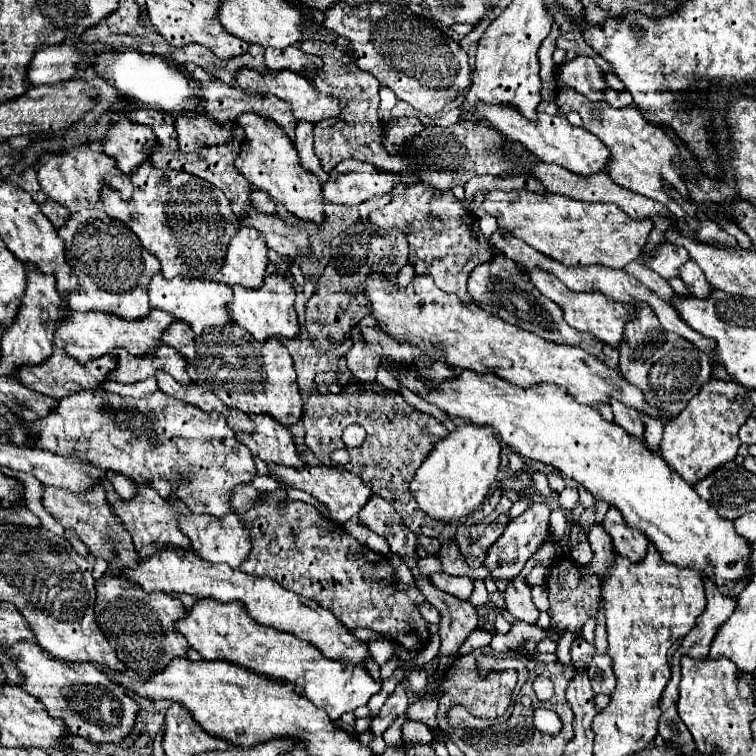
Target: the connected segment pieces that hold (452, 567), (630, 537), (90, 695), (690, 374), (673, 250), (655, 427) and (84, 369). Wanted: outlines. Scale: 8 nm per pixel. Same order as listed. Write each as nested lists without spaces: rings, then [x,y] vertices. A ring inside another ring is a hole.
[[[453,539],[441,545],[441,551],[437,553],[437,559],[441,561],[443,571],[447,571],[447,573],[451,573],[451,575],[469,575],[469,577],[473,577],[475,581],[478,579],[483,580],[483,584],[485,584],[486,579],[491,578],[490,571],[485,567],[481,566],[480,568],[471,569],[471,567],[465,563],[465,559],[463,559],[463,555],[459,553],[459,547],[455,545]]]
[[[617,509],[607,511],[603,519],[603,529],[611,537],[611,545],[617,555],[627,557],[631,563],[639,563],[645,557],[647,545],[649,545],[647,539],[643,537],[643,533],[633,531],[627,525],[623,525],[623,519],[619,517]]]
[[[29,641],[13,645],[7,649],[7,653],[13,661],[17,661],[25,677],[23,689],[43,701],[51,717],[63,717],[71,733],[93,743],[119,743],[131,735],[137,713],[141,711],[139,703],[131,699],[121,685],[103,675],[95,665],[67,665],[67,661],[47,655],[45,649],[31,645]]]
[[[633,301],[635,317],[625,325],[623,339],[619,343],[619,371],[627,381],[639,385],[651,405],[663,405],[671,413],[681,413],[691,397],[695,397],[703,383],[711,379],[711,363],[705,353],[699,353],[695,345],[683,341],[683,337],[665,331],[655,317],[653,309],[645,301]]]
[[[667,243],[667,245],[663,245],[663,249],[659,249],[659,257],[655,257],[655,261],[651,261],[651,269],[665,279],[675,279],[675,277],[679,277],[679,267],[685,265],[689,259],[691,257],[685,247]]]
[[[643,417],[643,421],[645,421],[645,439],[647,439],[645,443],[651,451],[657,451],[661,435],[663,435],[665,421],[651,421],[651,417]]]
[[[55,347],[53,355],[47,361],[43,361],[43,365],[27,365],[27,369],[19,369],[19,381],[23,385],[27,385],[29,389],[59,401],[81,389],[99,389],[105,381],[109,381],[109,373],[115,367],[117,367],[115,355],[99,357],[99,361],[89,361],[87,365],[79,365],[79,361],[71,361],[71,357],[67,357],[67,353],[63,353],[63,349]]]

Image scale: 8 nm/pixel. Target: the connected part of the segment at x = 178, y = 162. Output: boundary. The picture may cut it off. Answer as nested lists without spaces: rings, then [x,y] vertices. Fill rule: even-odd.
[[[235,139],[231,141],[231,143],[227,143],[227,145],[217,145],[215,149],[201,149],[199,153],[193,153],[193,155],[183,155],[183,153],[179,153],[179,151],[173,151],[173,149],[167,149],[167,147],[163,147],[163,145],[159,145],[159,143],[155,143],[155,157],[151,157],[151,163],[157,167],[157,169],[183,169],[183,171],[187,171],[187,173],[191,173],[191,175],[195,175],[195,177],[201,177],[201,179],[205,179],[205,181],[209,181],[211,185],[215,185],[217,189],[221,189],[223,193],[225,193],[225,197],[231,201],[231,205],[233,205],[233,211],[235,211],[235,215],[241,219],[241,217],[247,217],[249,215],[249,207],[253,205],[251,203],[251,185],[247,185],[247,179],[237,171],[237,167],[235,167],[235,159],[237,159],[237,155],[239,153],[233,153],[233,143],[235,143]]]

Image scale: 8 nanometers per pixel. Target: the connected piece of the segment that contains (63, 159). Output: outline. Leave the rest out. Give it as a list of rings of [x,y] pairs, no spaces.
[[[81,145],[61,155],[43,155],[37,163],[37,177],[43,193],[55,203],[69,209],[69,213],[79,213],[81,209],[93,209],[97,201],[101,201],[101,189],[109,187],[121,195],[123,201],[129,201],[133,195],[133,185],[129,177],[123,177],[119,169],[115,169],[115,161],[107,157],[99,149],[91,149],[91,145]]]

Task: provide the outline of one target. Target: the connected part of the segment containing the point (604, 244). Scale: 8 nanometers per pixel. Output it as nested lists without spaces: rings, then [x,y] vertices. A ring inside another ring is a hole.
[[[515,189],[511,193],[491,191],[485,195],[481,207],[497,219],[501,229],[507,229],[511,235],[567,267],[603,265],[623,269],[627,263],[639,259],[647,235],[653,229],[653,219],[631,219],[617,205],[575,201],[557,193],[537,195],[527,189]]]

